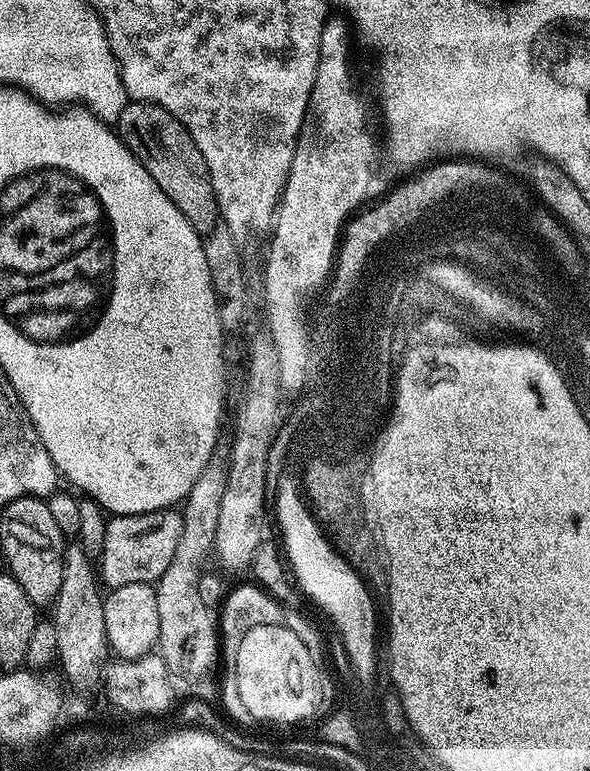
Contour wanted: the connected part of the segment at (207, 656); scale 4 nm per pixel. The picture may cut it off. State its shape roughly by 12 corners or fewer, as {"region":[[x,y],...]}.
{"region":[[205,465],[182,501],[174,558],[154,585],[162,659],[206,701],[222,656],[198,594],[228,469]]}

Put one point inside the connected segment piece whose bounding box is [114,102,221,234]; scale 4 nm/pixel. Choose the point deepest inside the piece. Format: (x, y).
(156, 138)

